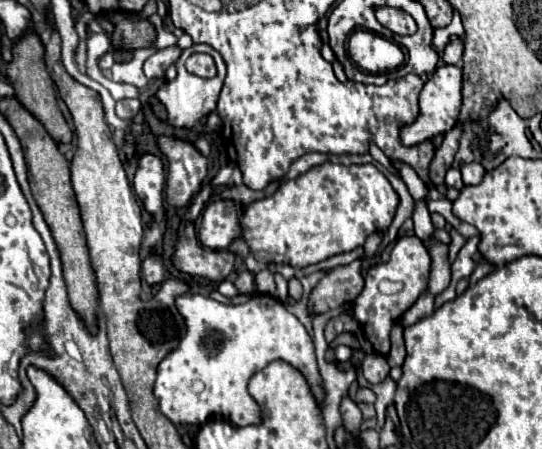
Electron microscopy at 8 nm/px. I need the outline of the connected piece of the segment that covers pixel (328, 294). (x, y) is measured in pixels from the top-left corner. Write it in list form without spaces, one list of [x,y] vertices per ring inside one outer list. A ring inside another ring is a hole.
[[[361,260],[329,270],[327,276],[311,292],[311,314],[337,308],[345,302],[353,302],[361,288],[363,288]]]

